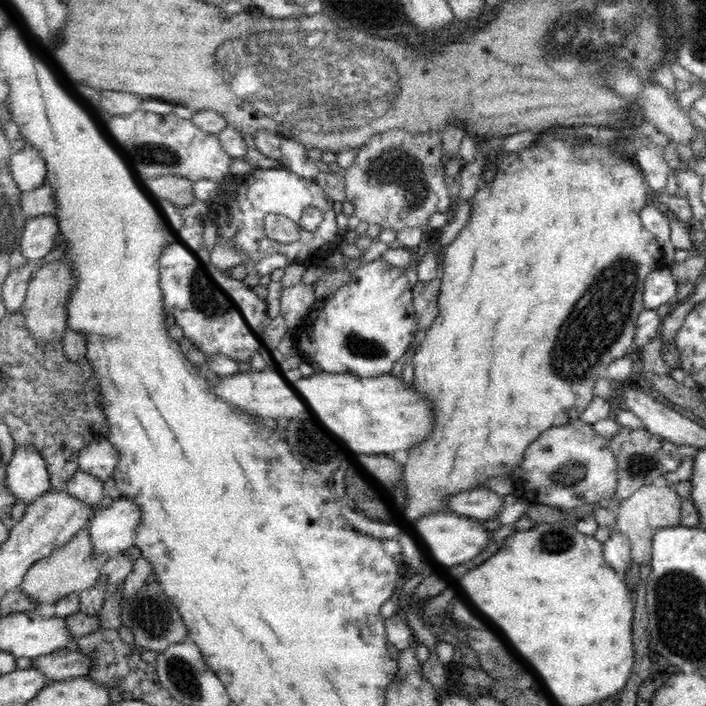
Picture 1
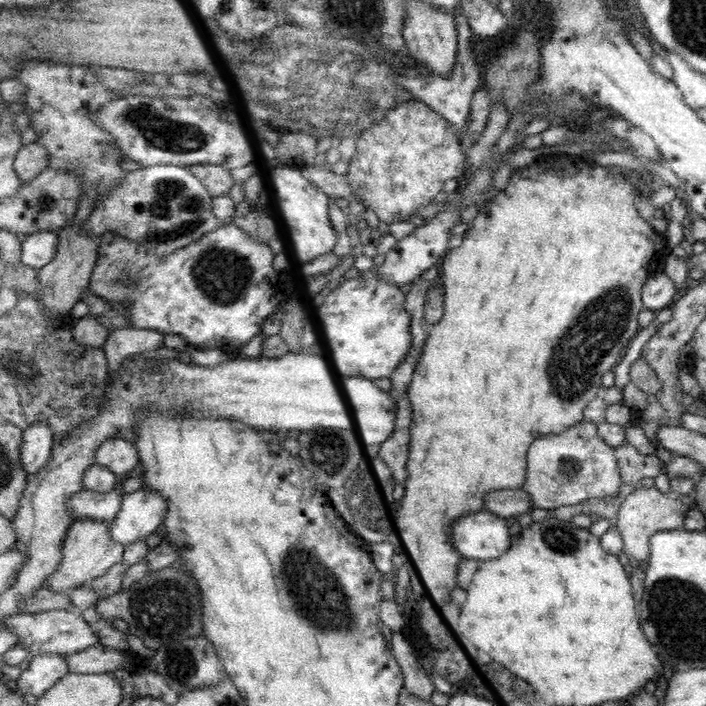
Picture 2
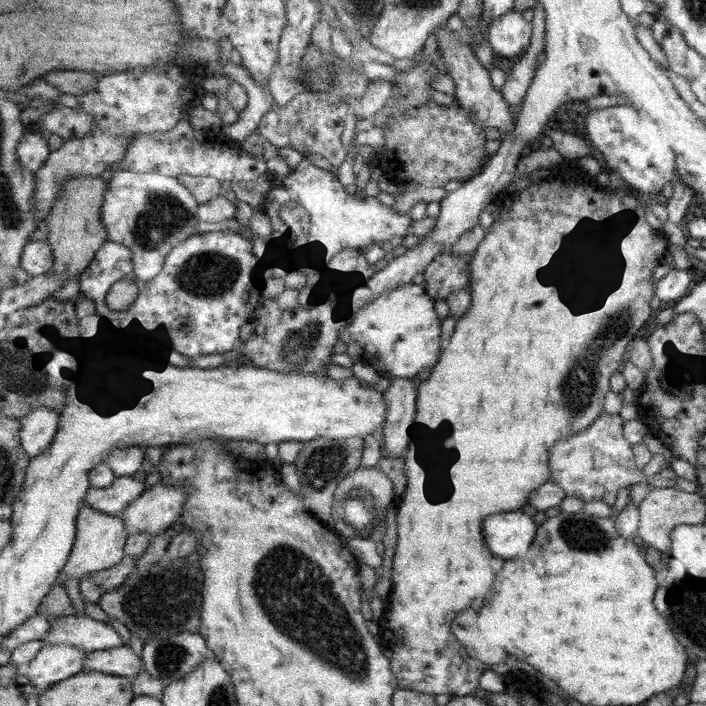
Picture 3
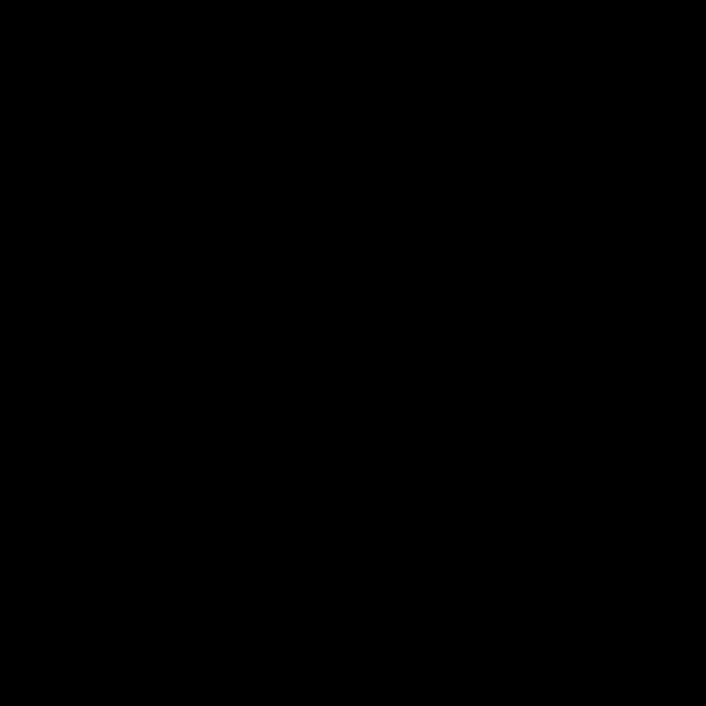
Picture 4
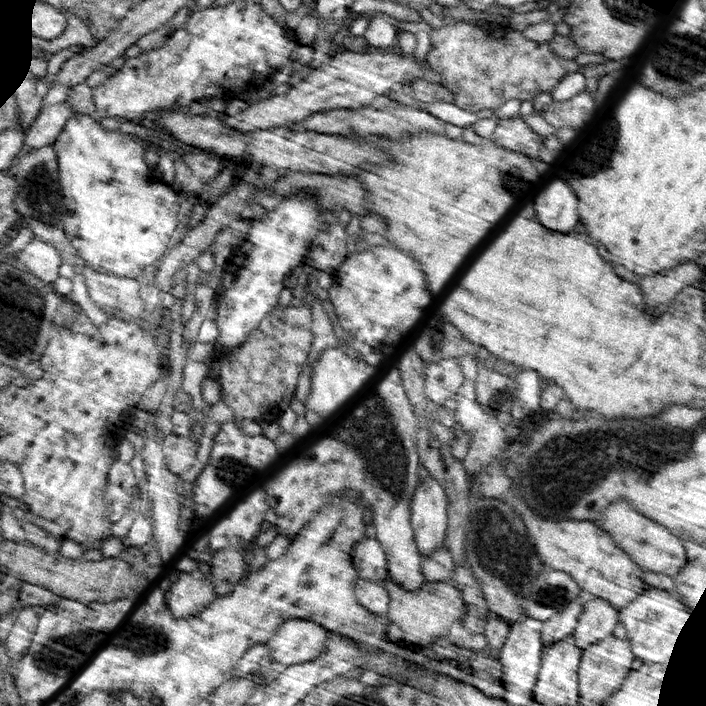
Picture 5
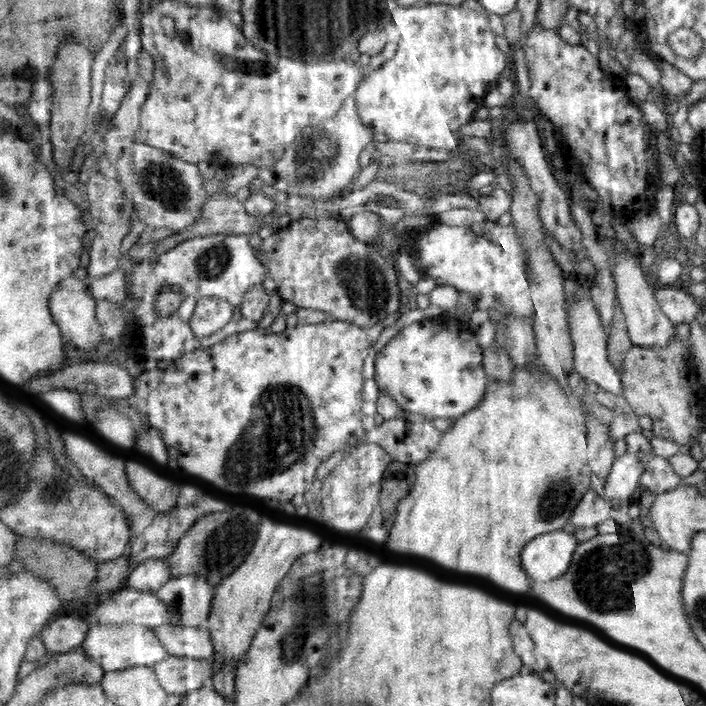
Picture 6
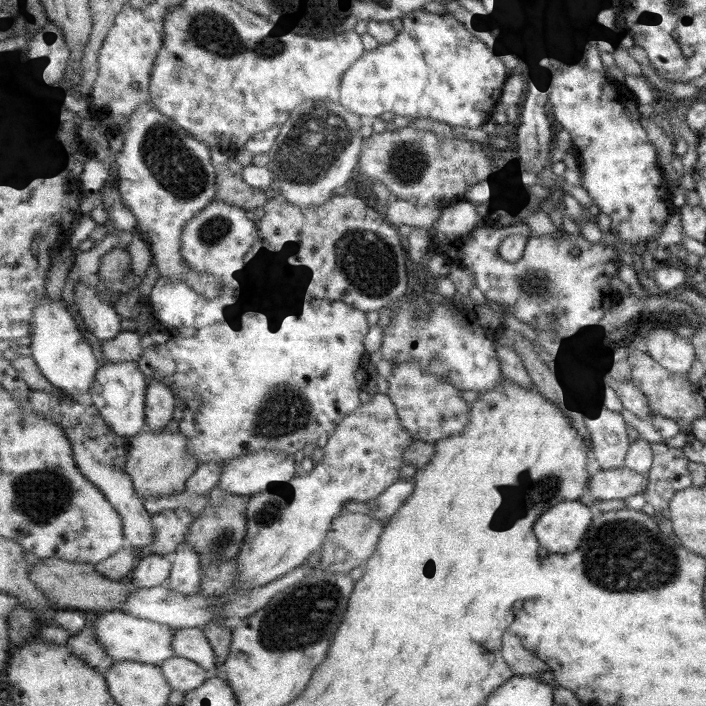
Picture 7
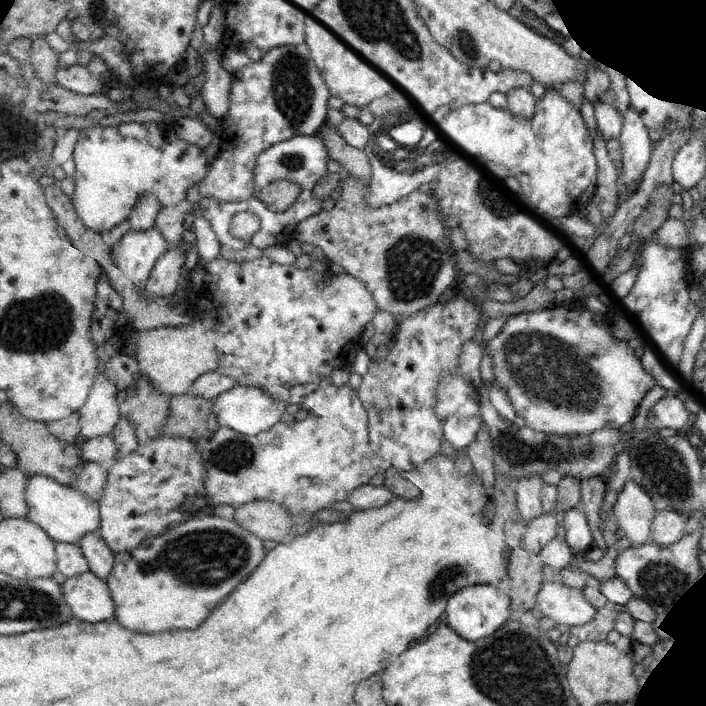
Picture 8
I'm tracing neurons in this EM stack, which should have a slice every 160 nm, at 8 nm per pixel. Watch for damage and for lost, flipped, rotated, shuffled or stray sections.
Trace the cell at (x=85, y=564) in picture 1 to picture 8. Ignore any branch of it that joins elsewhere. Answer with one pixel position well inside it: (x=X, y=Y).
(x=175, y=360)

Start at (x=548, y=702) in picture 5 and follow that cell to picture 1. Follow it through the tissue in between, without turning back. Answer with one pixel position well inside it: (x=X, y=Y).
(x=15, y=691)

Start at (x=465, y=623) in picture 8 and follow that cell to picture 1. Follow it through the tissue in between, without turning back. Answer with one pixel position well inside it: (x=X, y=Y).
(x=445, y=540)

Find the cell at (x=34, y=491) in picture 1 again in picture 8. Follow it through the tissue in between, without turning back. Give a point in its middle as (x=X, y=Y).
(x=116, y=166)

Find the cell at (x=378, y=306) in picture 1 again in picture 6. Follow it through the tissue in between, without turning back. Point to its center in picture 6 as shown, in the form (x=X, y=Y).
(x=434, y=367)

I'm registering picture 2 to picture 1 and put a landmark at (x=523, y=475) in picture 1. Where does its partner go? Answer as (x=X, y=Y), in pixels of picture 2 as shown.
(x=522, y=473)

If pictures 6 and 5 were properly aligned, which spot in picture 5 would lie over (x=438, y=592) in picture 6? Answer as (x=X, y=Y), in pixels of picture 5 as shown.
(x=603, y=346)

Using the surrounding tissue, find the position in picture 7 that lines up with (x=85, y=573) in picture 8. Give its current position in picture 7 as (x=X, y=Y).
(x=211, y=678)

